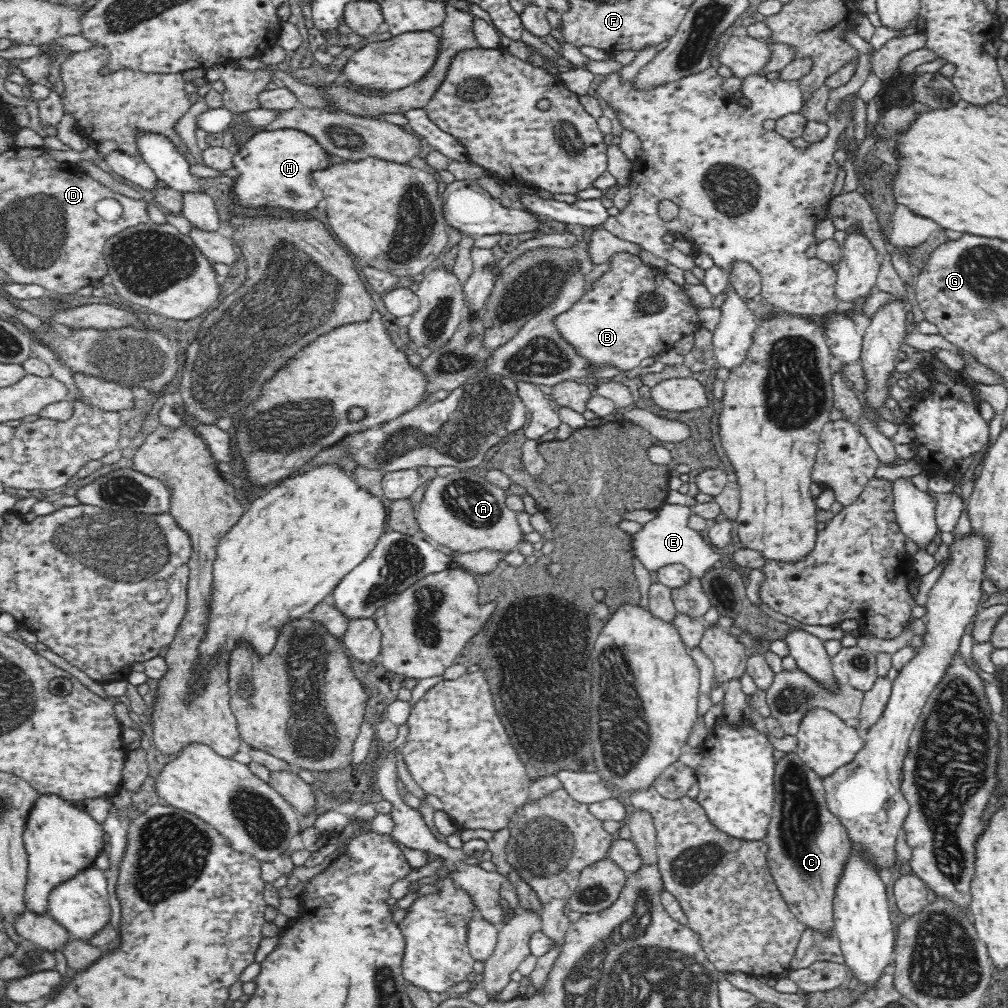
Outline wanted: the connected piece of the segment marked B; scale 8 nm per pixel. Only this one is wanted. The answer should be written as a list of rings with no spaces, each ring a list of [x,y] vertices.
[[[617,252],[608,260],[608,264],[609,270],[592,283],[591,290],[582,294],[570,309],[552,318],[560,336],[576,349],[578,357],[586,359],[585,364],[589,366],[588,381],[602,368],[630,371],[640,366],[644,358],[668,352],[680,338],[692,335],[700,327],[697,306],[686,295],[683,287],[668,280],[663,271],[646,266],[638,255],[630,252]]]

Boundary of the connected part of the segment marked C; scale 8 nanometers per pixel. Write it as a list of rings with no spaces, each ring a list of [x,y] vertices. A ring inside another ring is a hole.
[[[795,750],[776,760],[774,769],[775,799],[765,839],[769,847],[767,865],[783,899],[798,922],[804,922],[806,927],[815,928],[820,932],[830,932],[834,929],[834,892],[836,892],[836,884],[842,874],[844,862],[851,856],[851,838],[847,828],[827,806],[823,779],[800,759]]]

